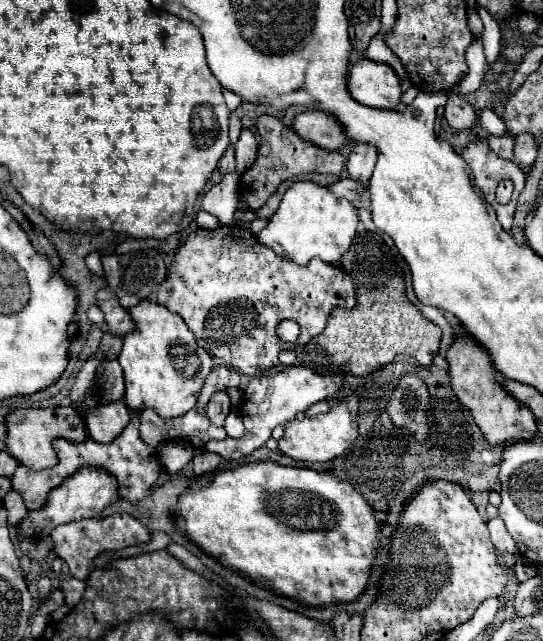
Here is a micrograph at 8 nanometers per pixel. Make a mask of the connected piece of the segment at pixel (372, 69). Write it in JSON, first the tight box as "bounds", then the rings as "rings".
{"bounds":[348,59,400,109],"rings":[[[360,59],[348,71],[350,97],[366,107],[394,109],[400,103],[400,79],[392,67],[370,59]]]}

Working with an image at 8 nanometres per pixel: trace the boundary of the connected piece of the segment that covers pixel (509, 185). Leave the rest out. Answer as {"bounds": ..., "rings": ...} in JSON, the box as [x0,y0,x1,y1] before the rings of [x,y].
{"bounds":[496,180,513,203],"rings":[[[504,180],[499,183],[496,189],[496,201],[498,203],[508,203],[513,193],[513,183],[510,180]]]}

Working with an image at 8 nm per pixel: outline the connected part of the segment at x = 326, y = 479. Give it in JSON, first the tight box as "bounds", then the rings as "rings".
{"bounds":[180,461,382,607],"rings":[[[262,461],[262,463],[248,463],[248,465],[240,465],[236,469],[228,469],[228,471],[218,471],[216,473],[216,481],[208,479],[200,479],[200,487],[198,483],[194,485],[194,491],[184,491],[180,495],[180,515],[186,521],[186,531],[188,535],[212,557],[216,557],[220,563],[226,563],[254,579],[264,579],[264,583],[286,595],[292,599],[302,599],[304,603],[310,603],[312,607],[326,607],[332,603],[354,603],[358,601],[358,597],[364,593],[368,579],[370,579],[370,571],[374,565],[374,555],[378,551],[380,545],[380,527],[382,523],[376,519],[376,511],[372,509],[372,505],[366,501],[366,497],[362,493],[358,493],[350,483],[338,481],[336,477],[332,477],[330,473],[316,473],[312,469],[298,469],[298,467],[282,467],[278,463],[272,461]]]}

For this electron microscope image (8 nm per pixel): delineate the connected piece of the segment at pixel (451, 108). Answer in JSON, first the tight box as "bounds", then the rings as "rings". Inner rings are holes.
{"bounds":[444,95,478,129],"rings":[[[450,95],[448,97],[448,103],[446,103],[444,117],[446,117],[448,125],[454,127],[454,129],[470,129],[476,123],[478,113],[460,95]]]}

